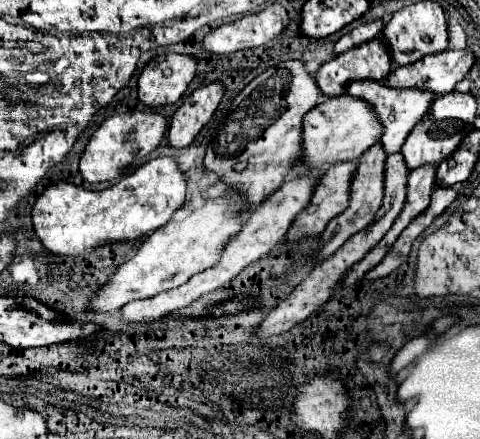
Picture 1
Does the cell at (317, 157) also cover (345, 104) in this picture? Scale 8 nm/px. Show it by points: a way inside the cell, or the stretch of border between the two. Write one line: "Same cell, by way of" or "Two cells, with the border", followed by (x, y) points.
Same cell, by way of (327, 151)

